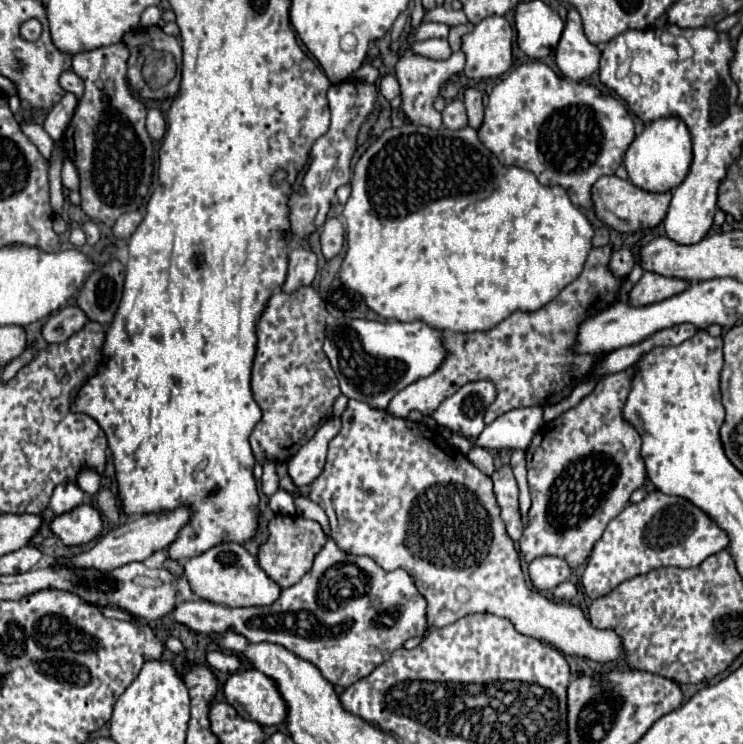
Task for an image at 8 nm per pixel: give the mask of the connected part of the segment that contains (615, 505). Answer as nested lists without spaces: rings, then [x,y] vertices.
[[[637,364],[627,370],[605,376],[591,394],[587,394],[577,406],[569,408],[561,414],[559,422],[549,432],[549,426],[539,442],[539,446],[531,446],[527,452],[527,482],[531,492],[531,508],[527,516],[527,526],[519,540],[519,550],[527,562],[539,556],[559,556],[571,568],[585,564],[593,544],[601,538],[605,526],[627,508],[631,494],[643,486],[645,462],[641,458],[641,436],[623,418],[623,406],[631,390],[631,380],[637,372]]]

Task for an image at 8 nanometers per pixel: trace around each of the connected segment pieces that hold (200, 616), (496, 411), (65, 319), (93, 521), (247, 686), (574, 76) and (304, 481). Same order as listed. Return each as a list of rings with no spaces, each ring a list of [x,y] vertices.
[[[329,538],[313,568],[297,584],[281,590],[281,596],[269,606],[227,608],[195,600],[179,602],[173,614],[177,622],[195,632],[223,634],[233,630],[253,644],[281,644],[317,666],[323,678],[339,688],[369,676],[397,648],[403,648],[405,640],[423,636],[427,630],[427,602],[405,570],[387,572],[373,558],[347,554]]]
[[[611,244],[593,248],[585,260],[583,272],[541,310],[515,312],[487,332],[443,332],[445,360],[441,362],[441,366],[431,376],[419,378],[417,382],[395,394],[395,398],[387,406],[387,412],[399,418],[407,418],[411,410],[419,410],[431,416],[445,398],[449,398],[453,392],[457,392],[457,388],[473,380],[491,380],[497,386],[497,400],[489,406],[485,414],[485,424],[491,424],[497,416],[513,408],[551,406],[565,400],[575,386],[593,378],[595,366],[599,362],[599,358],[593,354],[575,352],[577,330],[581,322],[615,304],[625,282],[625,278],[619,278],[609,270],[611,254]]]
[[[67,306],[47,318],[41,328],[41,336],[47,342],[65,342],[69,336],[73,336],[73,332],[79,332],[85,322],[87,316],[85,312],[81,312],[81,308]]]
[[[81,504],[81,508],[65,512],[65,516],[55,516],[51,530],[63,540],[63,544],[81,546],[101,534],[103,522],[101,514],[91,504]]]
[[[255,668],[231,674],[223,692],[227,702],[237,708],[245,720],[277,726],[287,718],[287,704],[281,698],[275,680]]]
[[[571,6],[561,40],[555,48],[555,64],[569,80],[583,80],[599,68],[599,58],[599,48],[587,40],[579,12]]]
[[[331,418],[327,420],[313,436],[313,440],[309,440],[289,462],[287,462],[287,474],[291,476],[293,484],[303,488],[309,486],[319,474],[321,468],[325,466],[325,456],[327,456],[327,444],[331,438],[337,436],[337,432],[341,430],[341,420],[339,418]]]

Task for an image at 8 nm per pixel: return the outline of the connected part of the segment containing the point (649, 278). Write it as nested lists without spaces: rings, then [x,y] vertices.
[[[645,272],[641,280],[631,288],[629,292],[629,302],[633,306],[647,306],[661,302],[665,298],[671,298],[679,292],[683,292],[689,286],[687,280],[681,278],[669,278],[661,276],[657,272]]]

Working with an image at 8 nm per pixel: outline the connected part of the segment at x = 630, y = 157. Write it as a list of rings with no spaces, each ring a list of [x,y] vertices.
[[[667,116],[645,124],[643,132],[631,142],[623,164],[629,172],[629,180],[637,188],[645,192],[671,192],[689,174],[691,160],[691,136],[685,122],[677,116]]]

